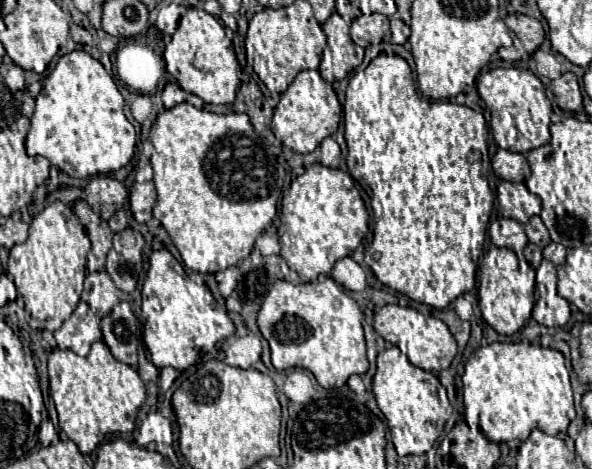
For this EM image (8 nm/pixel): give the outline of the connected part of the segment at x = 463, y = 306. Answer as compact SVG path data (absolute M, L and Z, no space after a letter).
M460 296L460 298L454 300L454 310L456 310L456 314L462 320L470 320L472 318L472 304L464 296Z

